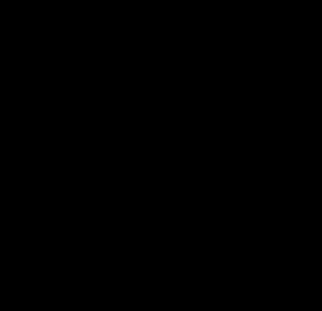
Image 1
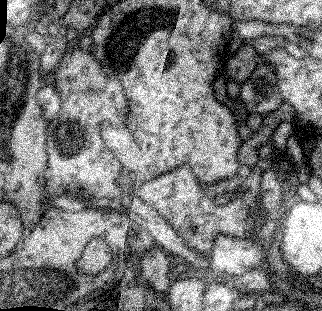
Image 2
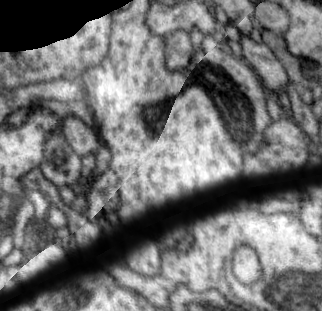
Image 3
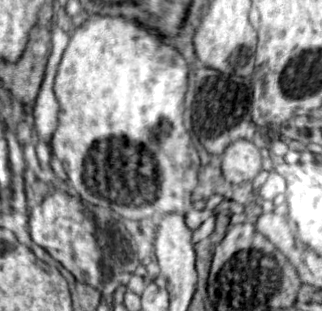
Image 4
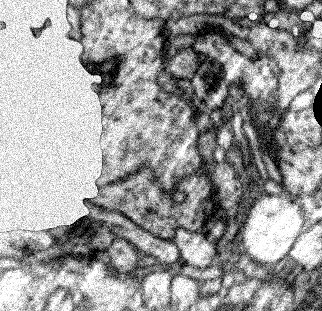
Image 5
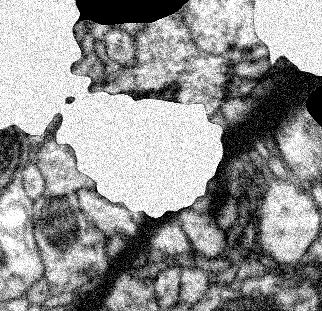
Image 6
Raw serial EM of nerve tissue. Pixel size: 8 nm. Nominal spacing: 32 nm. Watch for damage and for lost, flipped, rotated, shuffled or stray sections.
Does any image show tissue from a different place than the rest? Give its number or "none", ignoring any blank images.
4

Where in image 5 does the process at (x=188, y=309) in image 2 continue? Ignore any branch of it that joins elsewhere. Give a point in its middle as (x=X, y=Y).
(x=156, y=289)

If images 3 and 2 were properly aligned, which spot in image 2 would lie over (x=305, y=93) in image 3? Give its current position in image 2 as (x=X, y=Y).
(x=53, y=27)

